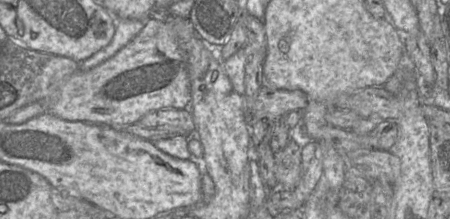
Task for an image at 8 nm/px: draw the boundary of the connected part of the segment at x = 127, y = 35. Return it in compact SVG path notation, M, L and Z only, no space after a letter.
M118 19L116 22L115 33L110 43L89 58L82 61L79 64L79 70L90 70L114 56L141 32L144 25L145 20Z

